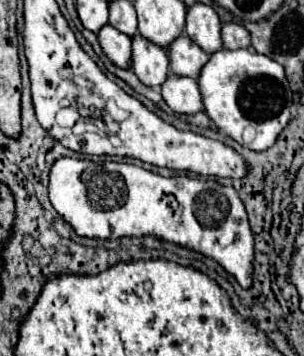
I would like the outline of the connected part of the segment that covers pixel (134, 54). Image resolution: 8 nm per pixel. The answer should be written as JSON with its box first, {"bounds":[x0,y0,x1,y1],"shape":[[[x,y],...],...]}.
{"bounds":[131,35,169,87],"shape":[[[143,35],[131,37],[131,67],[135,75],[149,87],[159,87],[169,73],[169,57],[167,51],[149,39],[143,39]]]}

